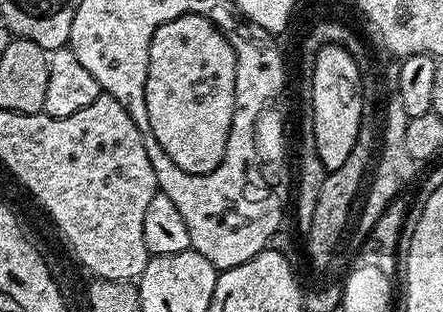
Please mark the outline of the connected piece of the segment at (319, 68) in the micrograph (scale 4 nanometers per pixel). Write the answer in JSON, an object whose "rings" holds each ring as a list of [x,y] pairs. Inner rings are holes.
{"rings":[[[342,45],[322,46],[314,63],[313,97],[310,102],[310,120],[314,127],[314,145],[318,147],[318,159],[322,159],[325,170],[342,167],[354,143],[362,123],[366,98],[363,97],[364,85],[360,82],[362,72],[359,64]]]}

